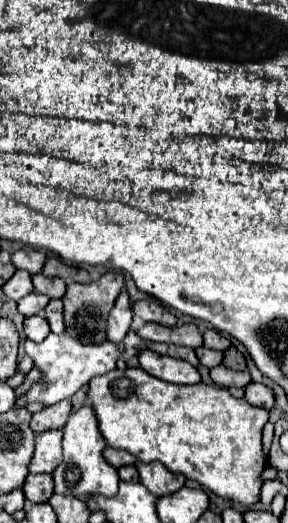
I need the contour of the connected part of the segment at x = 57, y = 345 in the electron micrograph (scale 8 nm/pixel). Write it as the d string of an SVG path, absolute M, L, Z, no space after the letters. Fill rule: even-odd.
M50 333L44 343L34 343L27 339L24 344L26 353L34 359L34 365L44 371L44 377L22 397L18 399L18 407L26 407L34 401L42 401L44 405L54 405L58 401L70 399L82 385L86 385L92 377L104 375L112 369L116 369L116 361L120 357L120 345L118 343L100 343L100 345L88 345L78 339L72 339L68 335L56 335Z

